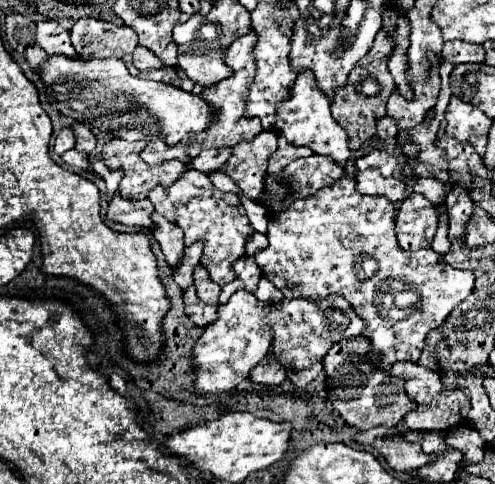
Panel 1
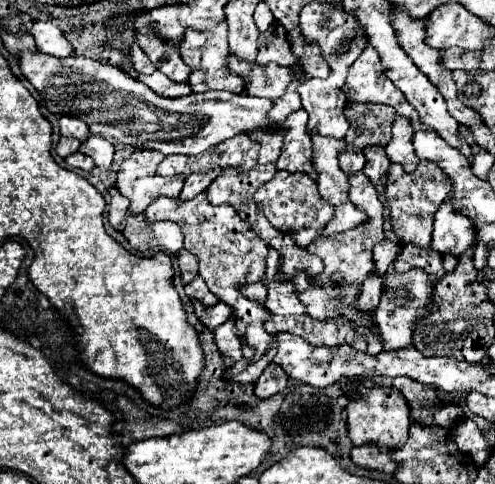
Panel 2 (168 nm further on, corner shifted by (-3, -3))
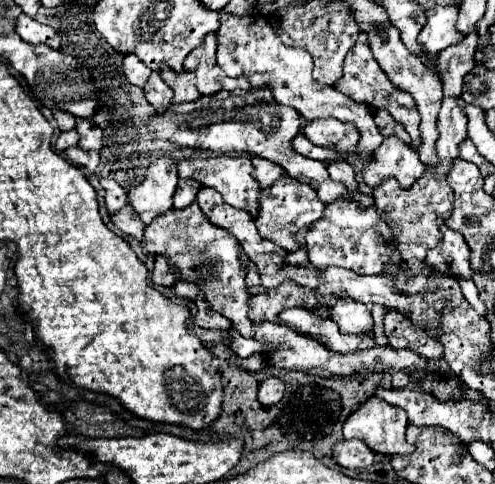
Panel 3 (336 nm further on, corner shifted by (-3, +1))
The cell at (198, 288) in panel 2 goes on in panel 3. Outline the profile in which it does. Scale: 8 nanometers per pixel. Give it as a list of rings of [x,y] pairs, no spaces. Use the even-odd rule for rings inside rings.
[[[183,280],[175,282],[173,290],[179,298],[187,298],[187,300],[197,300],[201,296],[201,290],[195,284],[189,284],[189,282],[183,282]]]

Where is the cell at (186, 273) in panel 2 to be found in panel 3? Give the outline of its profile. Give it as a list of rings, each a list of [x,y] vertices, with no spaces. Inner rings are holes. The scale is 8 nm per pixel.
[[[155,256],[155,270],[151,274],[151,280],[157,286],[173,286],[175,284],[177,276],[173,276],[173,272],[169,270],[169,266],[167,266],[163,256]]]

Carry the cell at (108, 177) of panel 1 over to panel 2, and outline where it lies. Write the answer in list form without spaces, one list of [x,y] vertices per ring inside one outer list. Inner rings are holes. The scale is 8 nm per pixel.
[[[89,136],[89,140],[85,144],[81,144],[79,150],[83,154],[91,156],[97,168],[101,168],[101,170],[109,170],[111,168],[113,144],[109,140],[105,140],[103,136]]]

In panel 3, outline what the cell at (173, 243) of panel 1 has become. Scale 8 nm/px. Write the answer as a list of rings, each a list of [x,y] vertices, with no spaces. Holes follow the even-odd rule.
[[[123,206],[119,212],[115,212],[115,214],[111,216],[111,222],[113,222],[121,232],[135,236],[135,239],[139,242],[142,241],[144,227],[146,227],[146,225],[135,212],[131,212],[131,206]]]

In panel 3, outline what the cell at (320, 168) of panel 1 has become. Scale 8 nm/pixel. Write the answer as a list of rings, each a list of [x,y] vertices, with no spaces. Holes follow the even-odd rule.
[[[283,176],[273,190],[269,192],[261,192],[261,216],[257,218],[257,230],[263,238],[275,242],[277,246],[281,246],[283,250],[291,252],[293,248],[297,248],[297,242],[293,242],[293,236],[313,224],[315,220],[319,220],[323,216],[323,210],[325,210],[325,204],[321,204],[321,200],[317,198],[317,192],[307,186],[307,184],[301,184],[289,176]]]

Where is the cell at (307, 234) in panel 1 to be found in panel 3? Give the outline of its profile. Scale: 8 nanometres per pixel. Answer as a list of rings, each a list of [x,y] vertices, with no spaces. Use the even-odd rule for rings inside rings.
[[[335,160],[335,162],[331,162],[331,164],[327,166],[327,172],[329,172],[329,176],[331,176],[335,182],[343,182],[347,188],[357,190],[353,166],[347,164],[345,160]]]

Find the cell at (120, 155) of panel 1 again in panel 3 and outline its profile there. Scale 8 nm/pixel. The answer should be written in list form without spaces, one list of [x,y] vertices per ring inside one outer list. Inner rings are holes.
[[[159,158],[147,168],[145,180],[129,192],[129,204],[145,224],[171,210],[171,198],[177,186],[177,168],[171,158]]]

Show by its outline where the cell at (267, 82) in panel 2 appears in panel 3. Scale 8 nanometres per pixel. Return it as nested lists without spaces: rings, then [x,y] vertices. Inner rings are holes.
[[[219,10],[219,22],[221,26],[217,30],[217,64],[225,70],[227,76],[231,78],[245,76],[253,86],[269,84],[277,104],[295,108],[309,121],[320,118],[351,120],[361,132],[361,158],[369,160],[373,150],[383,142],[383,136],[375,126],[373,116],[369,116],[365,104],[357,104],[355,100],[349,100],[349,96],[337,92],[331,86],[325,88],[325,84],[315,84],[311,76],[313,62],[305,48],[285,46],[275,34],[269,20],[261,16],[257,10],[247,12],[243,16],[235,16]]]

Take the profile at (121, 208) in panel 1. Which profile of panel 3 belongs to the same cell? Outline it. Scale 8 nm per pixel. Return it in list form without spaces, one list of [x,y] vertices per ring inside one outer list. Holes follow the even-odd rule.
[[[101,178],[101,188],[105,190],[105,206],[109,214],[117,212],[127,204],[127,192],[113,180],[113,178]]]

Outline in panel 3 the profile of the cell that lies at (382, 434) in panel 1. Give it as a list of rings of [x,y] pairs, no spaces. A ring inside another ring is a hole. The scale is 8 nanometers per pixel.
[[[339,440],[333,446],[333,460],[341,468],[367,468],[375,462],[375,454],[363,444],[363,440]]]

